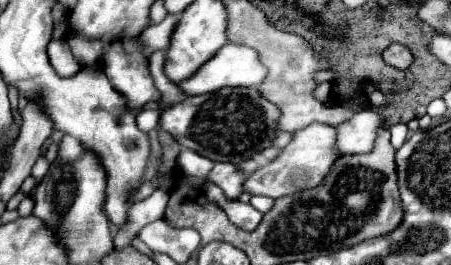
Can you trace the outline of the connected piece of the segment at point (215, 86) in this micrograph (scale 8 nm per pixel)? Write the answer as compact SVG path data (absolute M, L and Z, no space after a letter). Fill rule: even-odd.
M226 44L224 48L220 48L220 52L216 52L212 60L208 60L208 64L202 64L188 80L184 80L184 84L176 84L176 86L186 96L190 94L194 96L204 92L216 92L226 86L256 86L264 80L264 76L266 76L266 68L260 64L256 50L238 44Z

